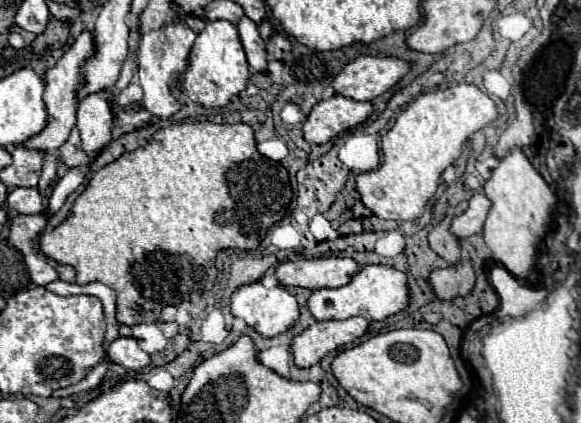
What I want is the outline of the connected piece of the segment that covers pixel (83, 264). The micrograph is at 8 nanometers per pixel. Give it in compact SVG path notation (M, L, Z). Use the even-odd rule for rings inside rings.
M212 122L172 124L168 128L158 130L154 140L148 142L144 148L138 148L136 152L122 154L118 160L114 160L112 164L98 170L92 176L86 190L76 198L76 202L70 210L70 216L60 226L56 226L52 232L44 232L40 236L40 250L48 258L52 258L60 264L74 266L76 268L76 284L80 284L80 286L90 284L90 282L104 282L104 284L112 286L118 294L116 308L118 308L118 322L120 324L128 324L128 326L154 324L160 320L162 308L170 306L170 298L172 298L172 306L178 306L192 292L204 292L204 290L210 290L214 286L214 282L216 282L214 258L220 250L224 250L224 248L256 250L260 246L262 238L266 236L268 226L272 226L274 222L278 222L286 216L290 202L292 202L292 188L290 188L288 170L280 162L274 162L256 150L254 130L248 124L242 124L242 122L240 124L212 124Z

